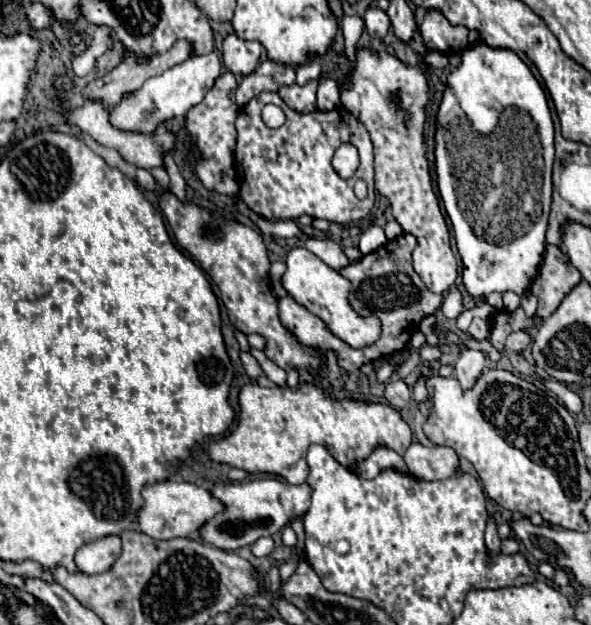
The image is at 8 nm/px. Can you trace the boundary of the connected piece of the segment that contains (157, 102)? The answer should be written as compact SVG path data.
M210 52L206 56L190 56L188 60L168 68L160 76L154 76L148 82L144 82L140 90L134 90L132 94L124 96L116 106L110 108L110 122L118 130L154 134L154 130L166 120L184 116L192 106L200 104L206 90L212 88L214 80L220 74L222 74L222 62L218 54Z

